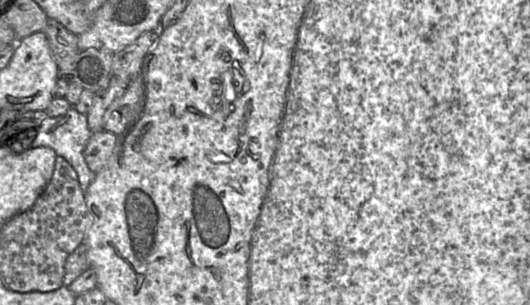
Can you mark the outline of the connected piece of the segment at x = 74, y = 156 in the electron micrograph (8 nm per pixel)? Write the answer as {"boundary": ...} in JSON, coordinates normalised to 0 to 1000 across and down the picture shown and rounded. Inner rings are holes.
{"boundary":[[[136,348],[121,377],[91,384],[72,416],[58,485],[92,482],[125,521],[143,561],[155,623],[162,630],[179,574],[170,561],[158,515],[172,436],[164,377]]]}

